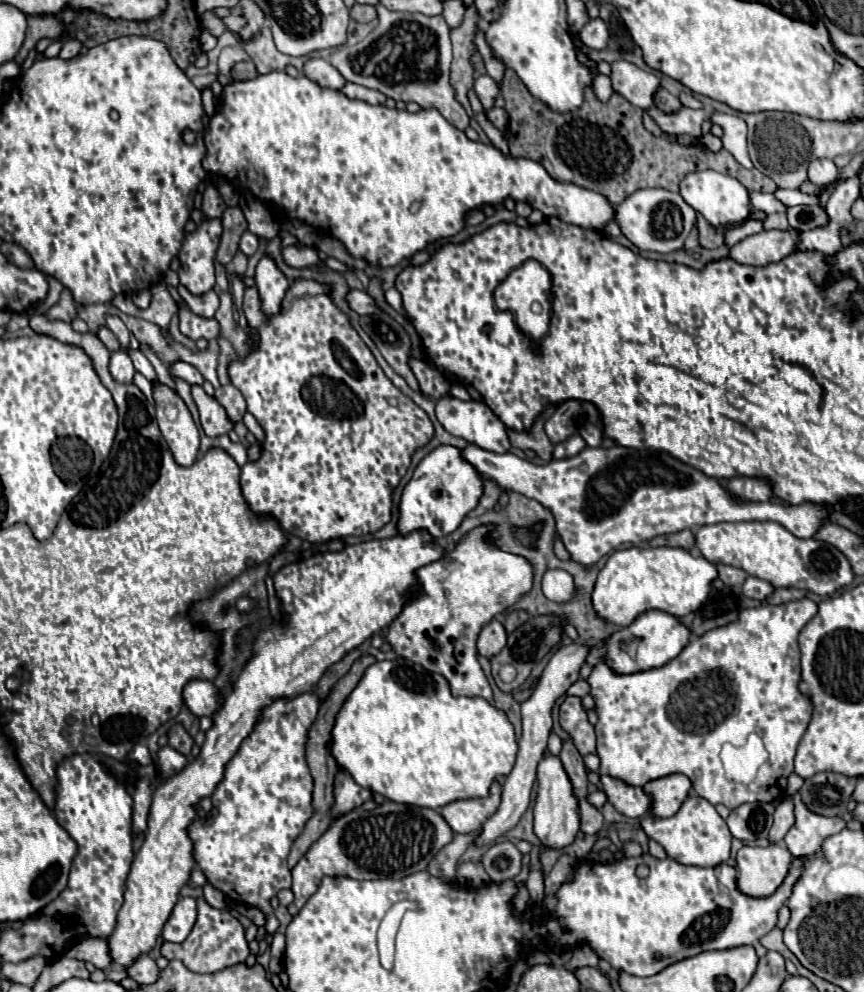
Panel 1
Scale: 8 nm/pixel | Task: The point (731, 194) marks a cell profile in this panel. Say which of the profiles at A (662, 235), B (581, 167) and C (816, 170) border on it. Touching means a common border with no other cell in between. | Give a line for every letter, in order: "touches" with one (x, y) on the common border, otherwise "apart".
A: touches (687, 204)
B: touches (718, 172)
C: apart

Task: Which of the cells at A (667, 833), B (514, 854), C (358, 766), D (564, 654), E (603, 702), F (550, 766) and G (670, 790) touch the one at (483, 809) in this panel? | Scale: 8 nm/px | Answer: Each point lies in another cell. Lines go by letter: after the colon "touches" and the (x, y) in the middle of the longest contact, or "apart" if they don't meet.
A: apart
B: apart
C: touches (472, 798)
D: touches (497, 808)
E: apart
F: apart
G: apart

